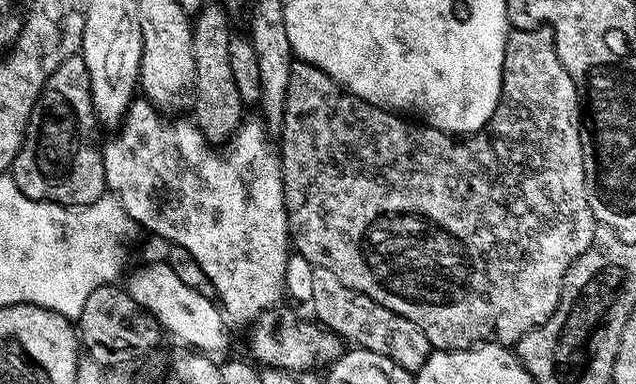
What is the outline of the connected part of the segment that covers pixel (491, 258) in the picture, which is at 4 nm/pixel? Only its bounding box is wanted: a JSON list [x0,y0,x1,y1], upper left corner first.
[278,29,598,350]

